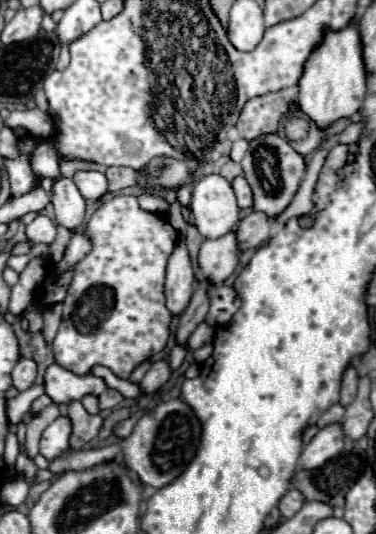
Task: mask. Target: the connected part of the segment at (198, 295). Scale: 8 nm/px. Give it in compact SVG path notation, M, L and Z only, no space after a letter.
M201 279L193 297L191 297L189 307L181 315L181 321L179 321L179 327L175 333L179 343L185 343L189 339L189 335L193 333L193 329L201 321L205 321L205 315L209 311L209 289L211 289L211 283L207 279Z

